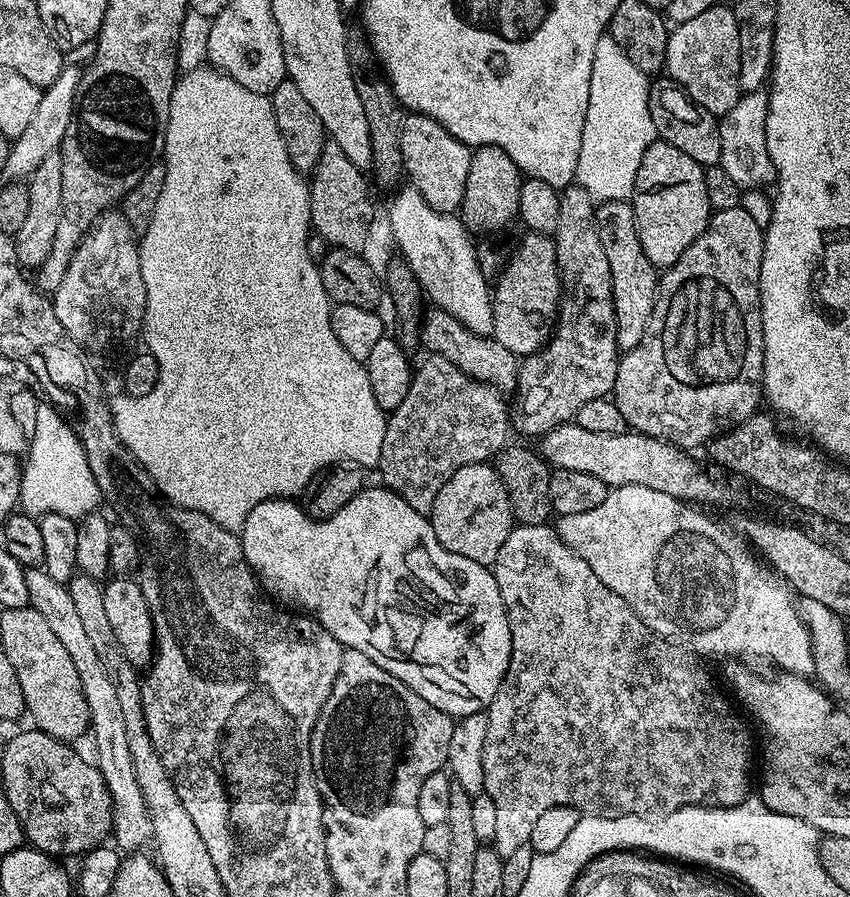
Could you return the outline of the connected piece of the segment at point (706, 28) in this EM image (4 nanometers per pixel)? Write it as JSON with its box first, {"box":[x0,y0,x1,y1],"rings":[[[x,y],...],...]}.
{"box":[664,2,741,118],"rings":[[[717,2],[710,10],[690,18],[690,22],[675,25],[668,33],[666,46],[666,62],[664,63],[667,75],[690,94],[690,98],[698,106],[702,106],[710,115],[723,118],[741,98],[740,83],[738,82],[738,22],[736,13],[724,2]]]}

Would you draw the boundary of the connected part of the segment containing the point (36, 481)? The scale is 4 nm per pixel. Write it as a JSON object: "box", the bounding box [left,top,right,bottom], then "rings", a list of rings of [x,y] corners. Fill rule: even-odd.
{"box":[19,402,102,518],"rings":[[[47,402],[38,404],[35,431],[28,445],[26,459],[28,464],[26,460],[22,468],[24,477],[20,483],[19,507],[27,515],[39,518],[53,512],[83,518],[99,509],[96,507],[102,504],[100,487],[86,462],[84,447],[80,445],[76,430],[60,415],[60,409],[53,408]]]}

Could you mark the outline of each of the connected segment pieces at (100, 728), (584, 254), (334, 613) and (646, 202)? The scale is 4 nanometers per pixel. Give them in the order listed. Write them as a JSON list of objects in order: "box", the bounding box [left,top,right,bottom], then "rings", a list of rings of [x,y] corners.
[{"box":[24,567,152,854],"rings":[[[43,567],[25,568],[24,581],[26,582],[26,594],[28,595],[29,605],[34,610],[38,610],[38,614],[42,614],[42,618],[46,618],[52,633],[60,639],[62,646],[66,646],[66,651],[70,653],[70,658],[74,658],[74,666],[77,667],[78,676],[82,682],[82,692],[86,694],[90,734],[96,738],[94,763],[100,769],[102,776],[106,778],[106,786],[110,790],[110,798],[112,799],[111,835],[114,837],[114,840],[116,836],[114,844],[117,849],[123,850],[128,854],[135,853],[137,850],[143,849],[140,847],[144,843],[149,843],[152,840],[152,823],[148,817],[146,798],[142,798],[142,789],[138,786],[137,775],[134,774],[134,757],[130,754],[130,741],[126,738],[126,725],[122,718],[122,705],[120,705],[118,694],[114,691],[114,682],[110,682],[110,678],[106,675],[106,670],[98,658],[98,653],[94,650],[94,645],[89,641],[84,627],[82,627],[82,621],[80,621],[80,617],[75,610],[74,602],[70,599],[68,588],[63,584],[54,582],[54,578],[50,578],[50,574],[46,574]]]},{"box":[510,184,622,438],"rings":[[[571,184],[560,192],[558,226],[554,233],[556,261],[560,267],[560,312],[548,343],[533,356],[520,360],[514,393],[514,415],[510,424],[524,436],[542,438],[551,428],[571,421],[579,408],[593,398],[605,398],[611,393],[622,349],[616,342],[616,319],[614,318],[614,294],[610,282],[610,262],[606,262],[606,250],[602,250],[602,238],[596,229],[596,202],[580,185]]]},{"box":[238,486,512,718],"rings":[[[368,486],[357,496],[350,498],[350,502],[346,502],[346,506],[338,510],[338,514],[325,520],[313,520],[295,499],[267,500],[254,506],[254,510],[250,510],[244,527],[240,529],[238,535],[244,551],[244,561],[252,567],[263,591],[269,597],[279,601],[281,605],[311,616],[323,628],[330,630],[330,634],[334,634],[334,638],[345,649],[353,648],[366,654],[370,662],[378,662],[382,670],[394,674],[394,678],[410,686],[414,694],[426,698],[430,706],[442,710],[447,716],[461,718],[475,712],[483,712],[490,707],[494,694],[498,694],[498,686],[510,666],[510,650],[512,649],[510,622],[504,599],[498,590],[498,582],[494,578],[491,567],[470,562],[470,558],[462,558],[462,554],[454,554],[442,547],[438,538],[434,538],[431,519],[425,513],[414,510],[414,506],[407,504],[401,496],[383,486],[377,486],[377,488]]]},{"box":[630,138,714,270],"rings":[[[659,138],[653,139],[651,146],[642,154],[630,203],[636,215],[642,250],[646,250],[646,258],[650,258],[657,270],[678,262],[686,246],[690,246],[690,242],[706,230],[714,209],[706,194],[704,169],[705,165],[682,154],[678,146],[670,146],[670,142]]]}]

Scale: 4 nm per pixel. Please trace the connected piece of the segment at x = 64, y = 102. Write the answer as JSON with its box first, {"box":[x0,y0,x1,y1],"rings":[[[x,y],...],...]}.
{"box":[2,66,81,182],"rings":[[[72,66],[64,67],[54,78],[50,87],[43,89],[40,101],[33,115],[32,121],[26,125],[26,130],[18,134],[11,141],[6,158],[6,166],[2,170],[3,179],[8,182],[20,182],[32,175],[36,167],[42,163],[46,154],[60,151],[62,138],[66,138],[69,128],[74,124],[74,109],[76,106],[76,91],[80,85],[81,69]]]}

